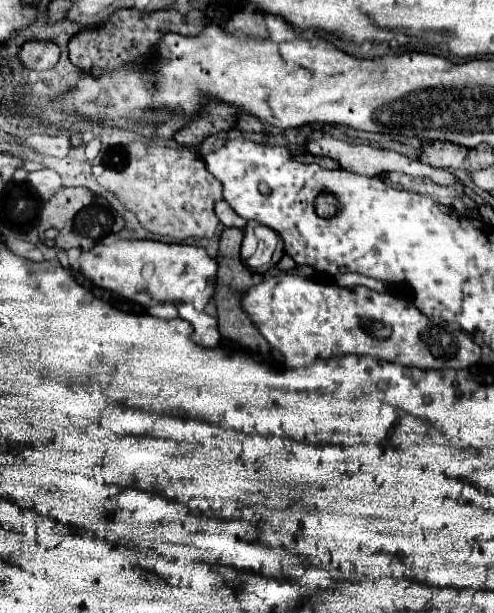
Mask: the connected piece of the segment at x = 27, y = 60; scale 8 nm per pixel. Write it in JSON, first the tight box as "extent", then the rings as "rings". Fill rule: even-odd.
{"extent":[19,41,59,71],"rings":[[[27,41],[19,49],[19,61],[25,69],[47,71],[59,61],[59,47],[51,41]]]}

